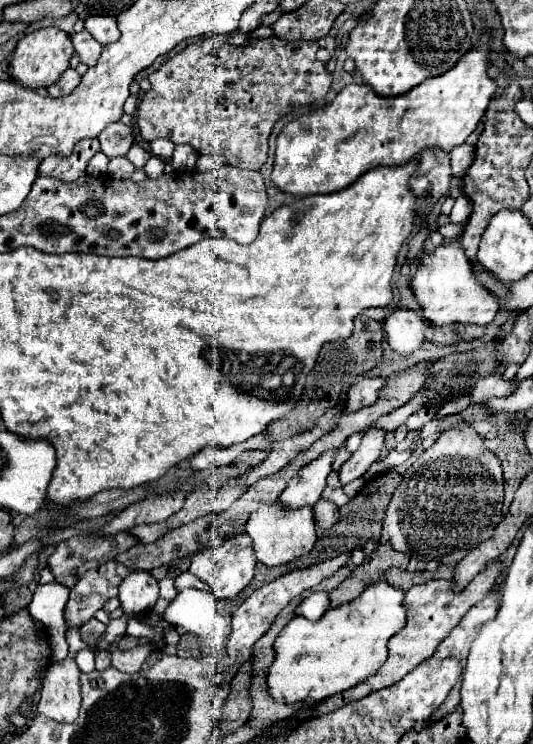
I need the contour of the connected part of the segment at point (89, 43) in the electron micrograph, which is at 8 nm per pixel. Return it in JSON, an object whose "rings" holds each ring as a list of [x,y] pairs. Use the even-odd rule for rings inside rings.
{"rings":[[[81,31],[81,33],[75,33],[71,37],[73,41],[73,47],[75,47],[75,53],[81,57],[81,61],[89,67],[93,67],[101,55],[101,45],[91,37],[91,33],[87,31]]]}

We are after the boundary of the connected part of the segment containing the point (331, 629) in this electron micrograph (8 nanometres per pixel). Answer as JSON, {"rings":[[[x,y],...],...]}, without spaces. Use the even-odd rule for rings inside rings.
{"rings":[[[387,581],[369,585],[355,601],[329,609],[319,621],[309,621],[305,617],[293,617],[279,637],[275,639],[275,659],[267,671],[267,691],[275,701],[299,703],[299,701],[323,701],[341,691],[355,687],[357,683],[371,677],[387,659],[387,641],[405,627],[403,611],[403,591],[397,591]]]}

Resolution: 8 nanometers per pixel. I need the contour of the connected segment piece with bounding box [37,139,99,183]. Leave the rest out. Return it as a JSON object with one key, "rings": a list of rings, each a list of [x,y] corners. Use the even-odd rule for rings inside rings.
{"rings":[[[83,139],[83,143],[77,143],[75,151],[67,159],[55,159],[55,157],[43,159],[43,163],[39,163],[37,177],[53,177],[63,183],[71,183],[85,175],[85,167],[97,151],[99,151],[97,139]]]}

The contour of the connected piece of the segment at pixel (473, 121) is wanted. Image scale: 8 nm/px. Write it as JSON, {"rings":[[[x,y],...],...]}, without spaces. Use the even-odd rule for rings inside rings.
{"rings":[[[481,35],[479,49],[471,49],[465,57],[447,73],[439,77],[431,77],[421,85],[413,87],[413,91],[399,95],[395,99],[377,97],[369,85],[351,83],[339,91],[339,95],[327,107],[315,109],[295,121],[291,121],[277,137],[277,151],[271,181],[281,193],[289,193],[295,197],[307,195],[325,195],[345,189],[355,183],[365,171],[373,167],[399,167],[415,159],[423,149],[441,149],[449,153],[453,147],[465,143],[465,139],[475,131],[497,85],[487,77],[487,55],[489,55],[489,35]]]}

